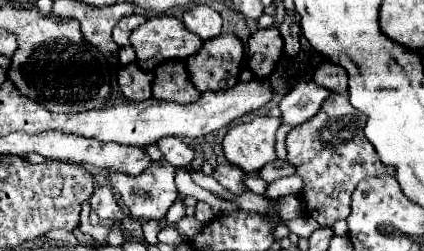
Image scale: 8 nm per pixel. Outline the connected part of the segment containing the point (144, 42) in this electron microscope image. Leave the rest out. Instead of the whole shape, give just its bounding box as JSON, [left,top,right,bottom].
[131,17,203,69]

